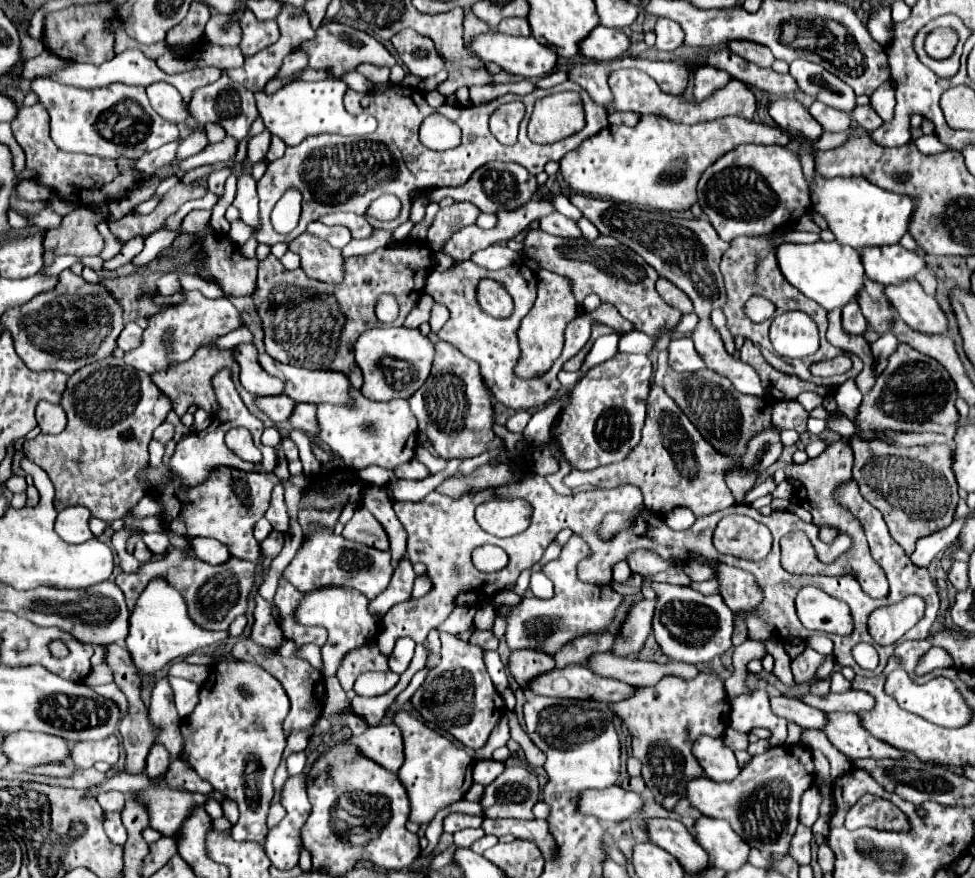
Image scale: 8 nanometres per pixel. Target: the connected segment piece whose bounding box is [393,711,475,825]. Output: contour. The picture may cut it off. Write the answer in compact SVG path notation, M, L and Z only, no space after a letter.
M405 711L395 713L393 721L401 729L405 741L405 763L397 775L411 801L409 819L417 825L427 825L437 811L462 799L469 791L469 787L473 785L471 771L475 759L465 749L453 745L447 737L429 729L427 725L423 725Z

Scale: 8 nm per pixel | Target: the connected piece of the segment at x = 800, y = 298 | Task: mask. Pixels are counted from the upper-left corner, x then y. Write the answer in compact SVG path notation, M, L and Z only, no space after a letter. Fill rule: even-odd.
M791 227L789 229L777 229L773 233L767 233L767 235L757 235L757 237L737 237L735 241L731 241L729 249L725 251L723 259L721 259L721 273L725 277L725 289L727 289L727 305L725 305L725 317L727 317L727 327L729 331L733 333L733 337L737 335L743 335L745 339L751 339L755 345L759 345L763 357L779 371L783 373L793 373L801 379L807 379L807 381L817 381L817 377L813 377L809 373L809 365L815 363L815 361L821 361L821 359L833 359L835 355L841 355L843 351L833 347L827 339L825 339L825 331L827 331L827 311L817 305L815 301L807 299L803 293L799 293L799 289L795 289L779 271L779 265L777 265L777 257L775 257L775 249L777 245L773 243L773 235L785 235L787 231L793 231ZM751 295L763 295L767 297L769 301L773 301L777 305L777 313L785 313L789 309L801 309L805 313L809 313L815 323L819 325L819 333L821 333L821 349L811 355L811 357L803 357L803 359L783 359L779 357L773 347L771 347L771 341L767 337L767 329L771 325L771 319L765 321L765 323L751 323L747 319L747 315L743 313L743 303L751 297Z

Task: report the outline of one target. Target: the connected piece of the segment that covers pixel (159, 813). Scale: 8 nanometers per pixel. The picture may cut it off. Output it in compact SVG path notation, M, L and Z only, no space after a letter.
M157 785L145 789L141 793L141 799L145 801L151 815L151 827L167 837L181 829L183 821L191 815L191 809L203 807L211 797L203 793L173 791L167 785Z

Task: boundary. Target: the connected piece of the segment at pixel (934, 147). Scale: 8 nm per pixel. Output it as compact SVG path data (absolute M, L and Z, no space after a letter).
M921 135L917 141L913 141L917 145L917 149L921 153L927 153L927 155L935 155L935 153L943 153L947 151L945 145L941 145L941 141L935 137L935 135Z

